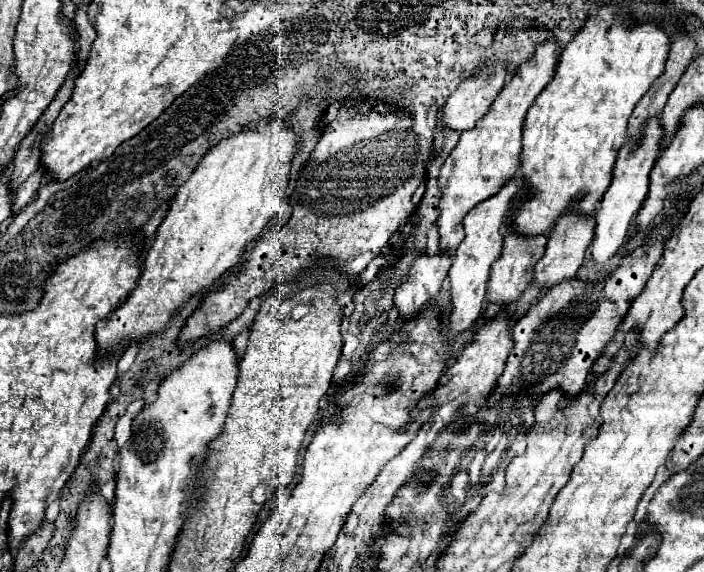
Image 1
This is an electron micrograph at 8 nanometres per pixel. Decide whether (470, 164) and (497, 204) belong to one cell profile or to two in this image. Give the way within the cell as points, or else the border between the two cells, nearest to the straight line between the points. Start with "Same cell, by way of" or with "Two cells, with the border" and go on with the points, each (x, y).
Two cells, with the border (452, 257), (455, 255), (458, 245), (464, 240), (463, 220), (470, 212), (470, 209), (498, 193), (509, 180), (516, 179)

